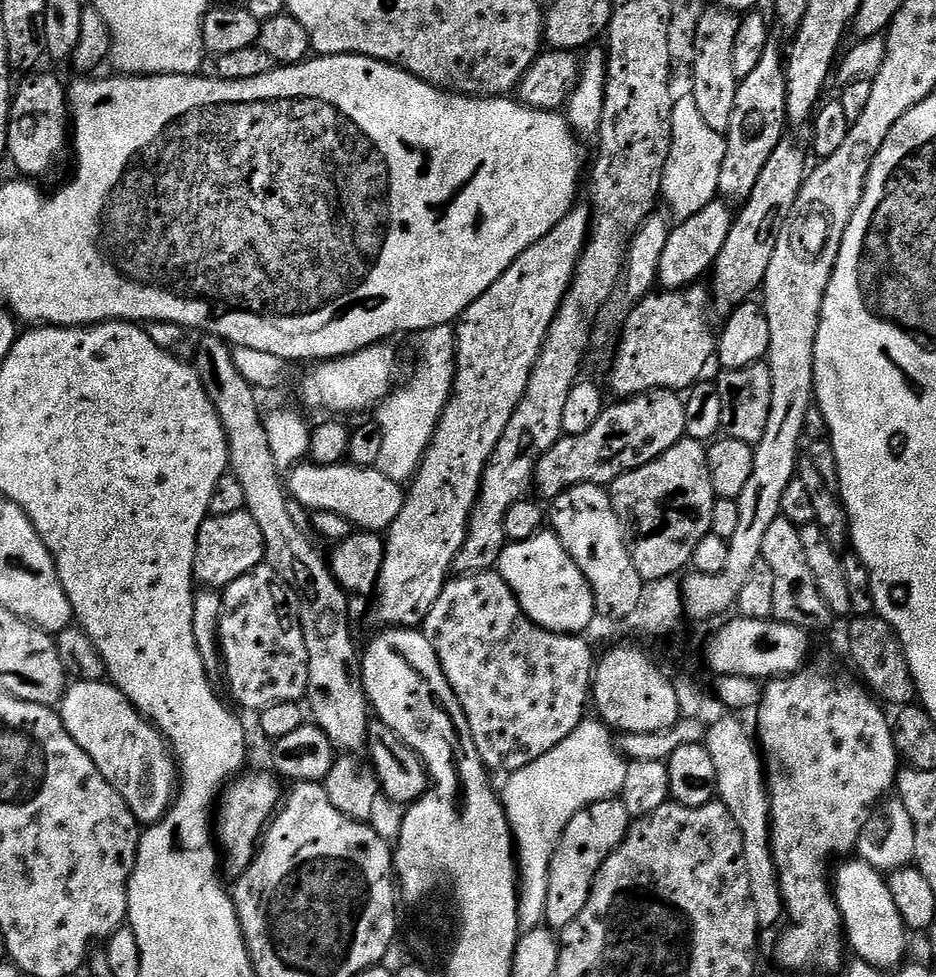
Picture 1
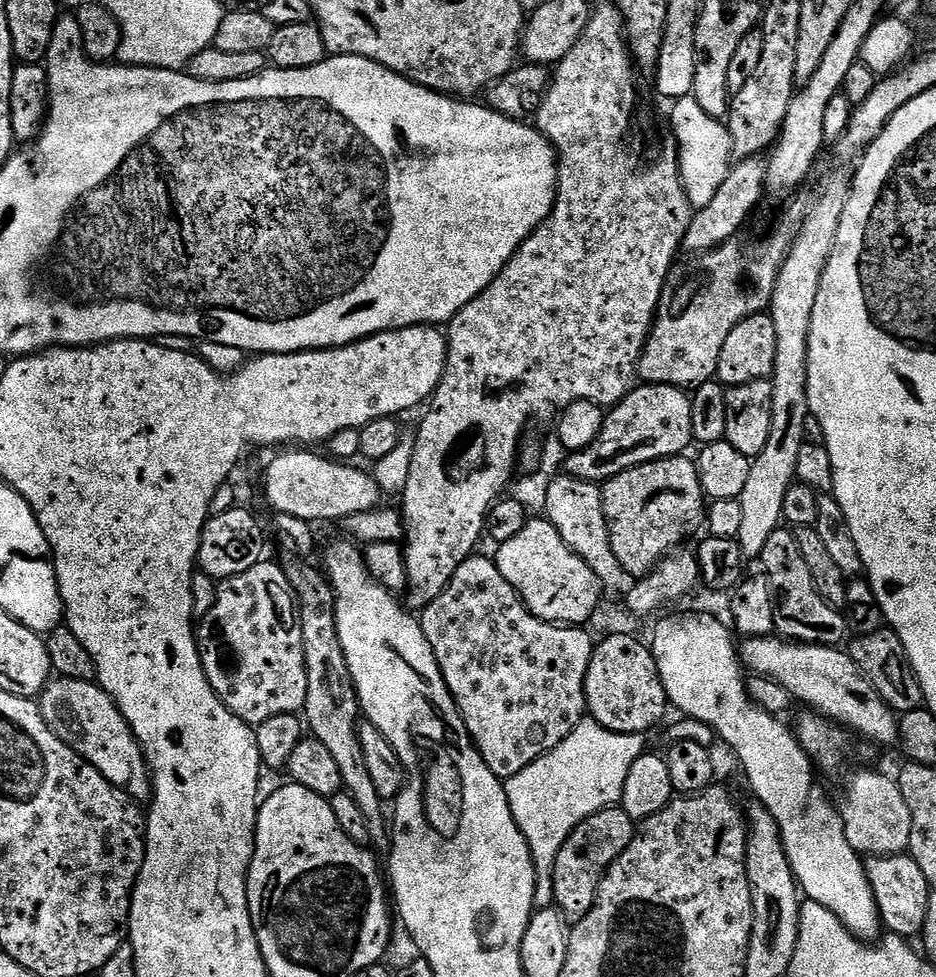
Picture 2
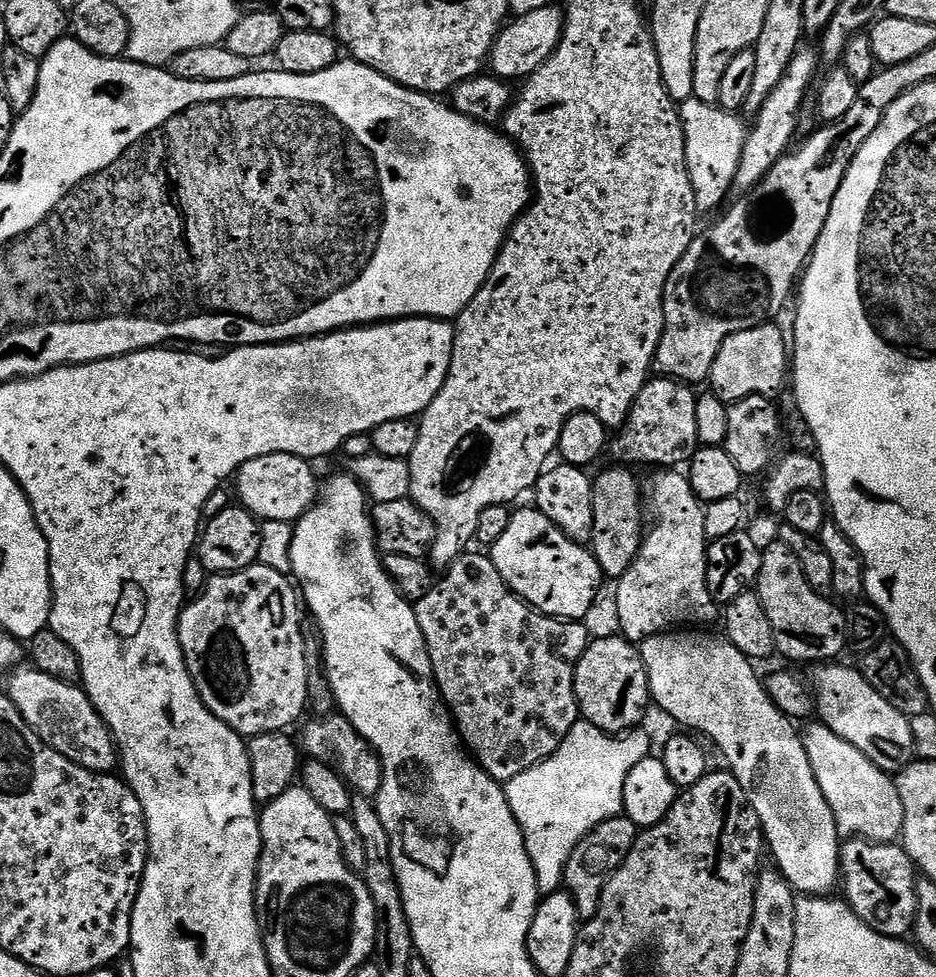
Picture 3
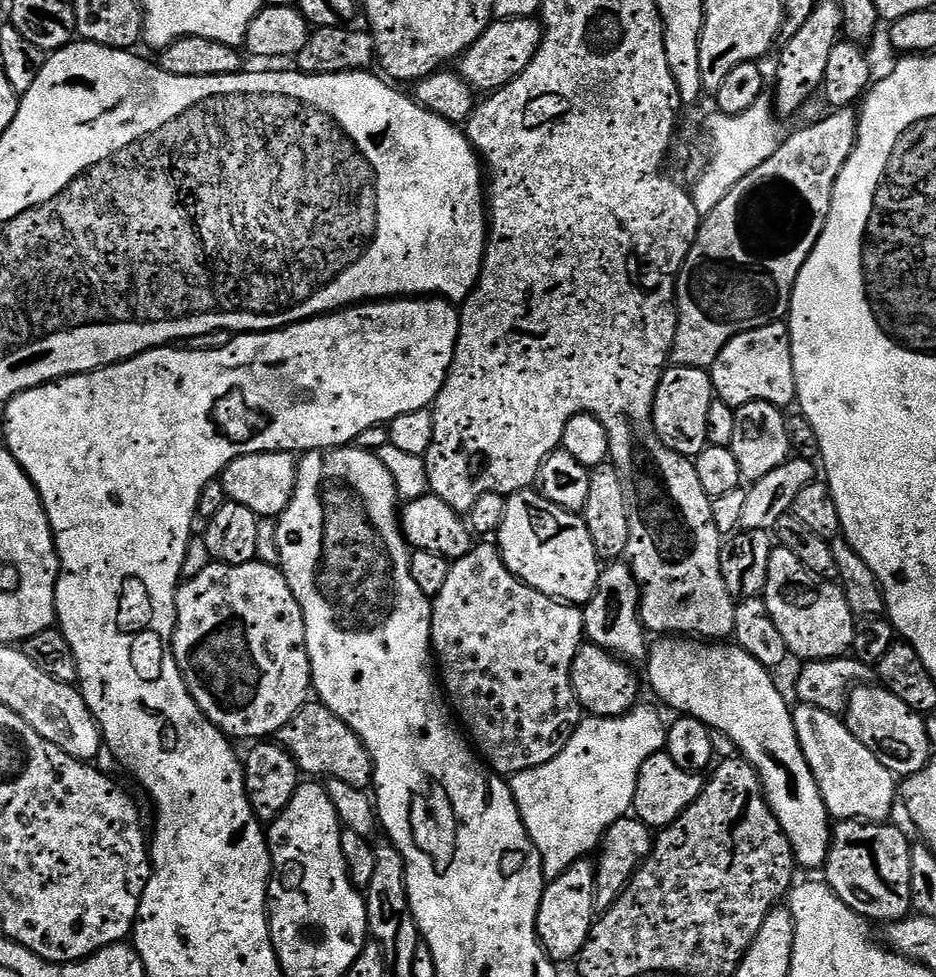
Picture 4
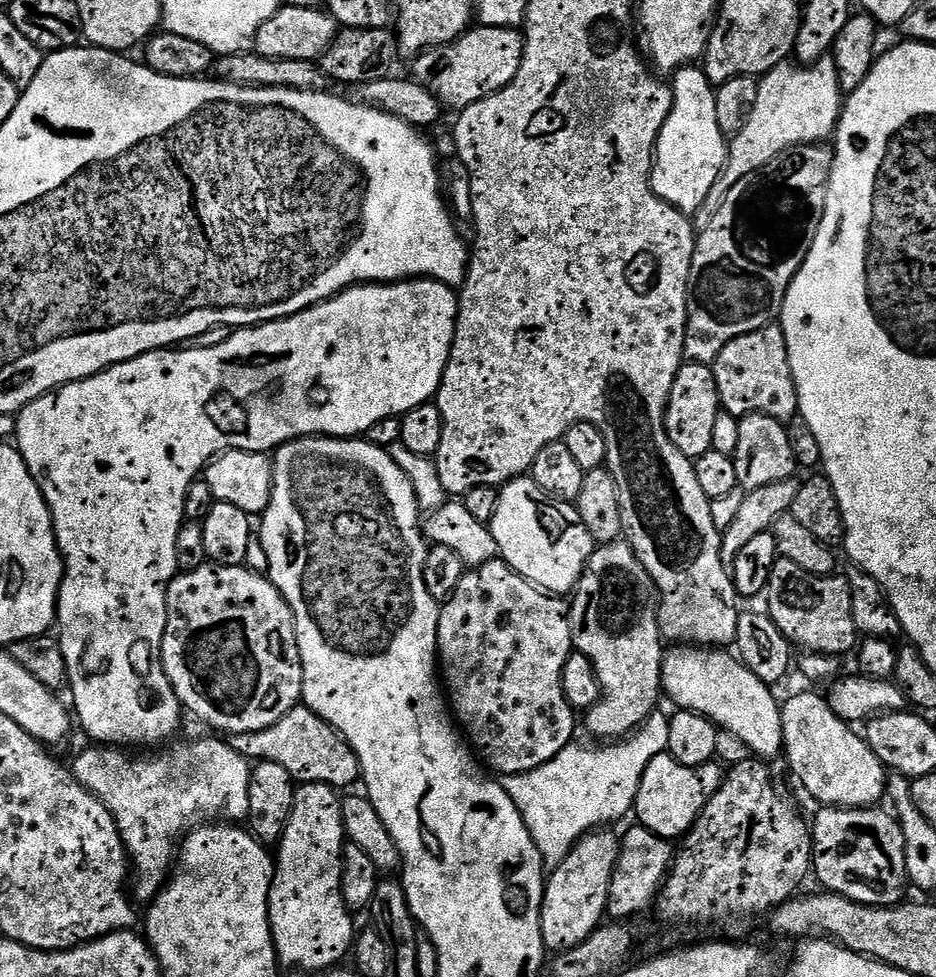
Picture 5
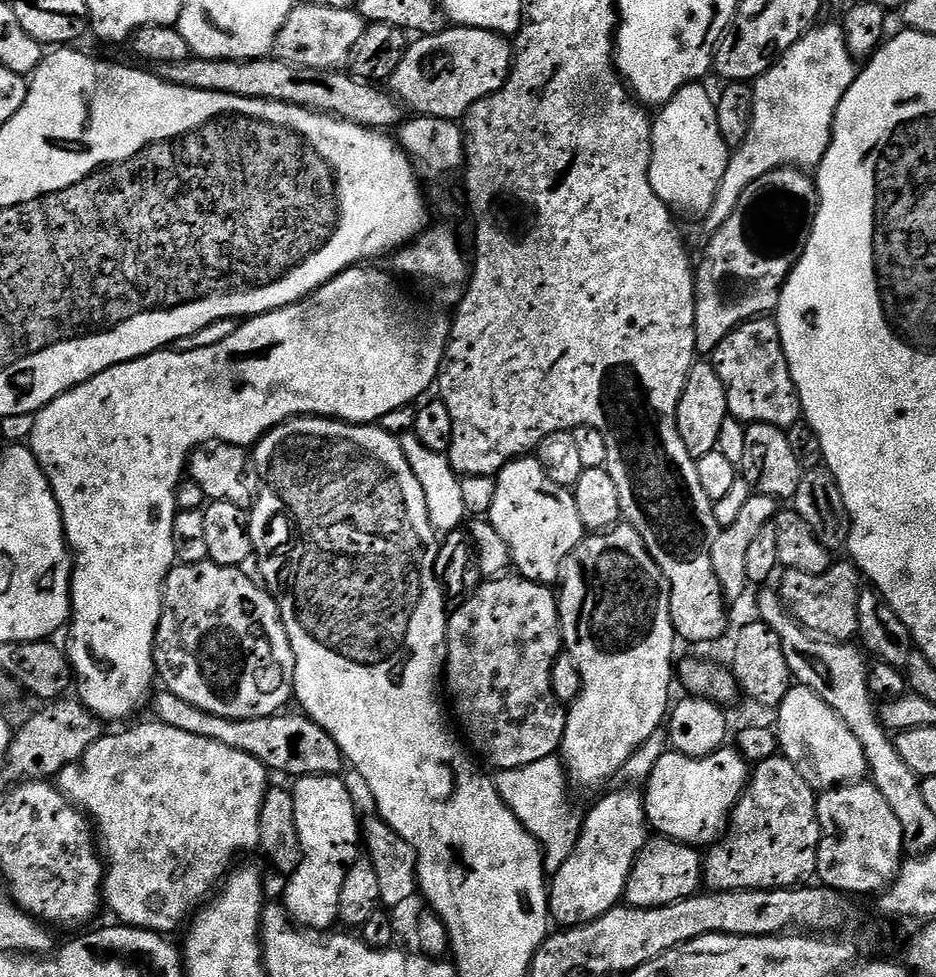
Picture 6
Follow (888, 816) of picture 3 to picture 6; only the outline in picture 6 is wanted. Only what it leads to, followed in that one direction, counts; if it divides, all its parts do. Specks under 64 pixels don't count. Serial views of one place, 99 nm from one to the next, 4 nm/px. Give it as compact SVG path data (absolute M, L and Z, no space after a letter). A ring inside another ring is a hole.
M803 686L792 687L786 698L782 698L779 708L775 709L774 716L779 751L812 788L839 788L863 781L869 775L862 744L854 738L850 726L846 726L846 722L842 722L835 710L822 702L814 690Z

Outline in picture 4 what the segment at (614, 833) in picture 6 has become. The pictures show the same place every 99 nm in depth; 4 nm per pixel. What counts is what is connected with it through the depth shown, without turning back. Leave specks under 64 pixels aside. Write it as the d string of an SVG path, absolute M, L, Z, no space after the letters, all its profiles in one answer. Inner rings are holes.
M585 858L574 862L570 870L566 870L558 878L547 881L544 893L538 906L536 919L536 937L548 959L575 961L580 955L582 946L586 946L586 938L590 934L596 912L596 865Z

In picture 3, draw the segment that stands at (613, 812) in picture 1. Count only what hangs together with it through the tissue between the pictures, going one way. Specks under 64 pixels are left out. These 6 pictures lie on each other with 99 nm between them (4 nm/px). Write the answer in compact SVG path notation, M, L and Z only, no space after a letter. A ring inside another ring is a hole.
M621 814L602 822L590 835L582 838L582 842L578 842L564 871L563 887L574 898L581 921L586 922L598 910L604 893L604 883L620 867L620 863L634 846L637 835L638 829L634 821Z

